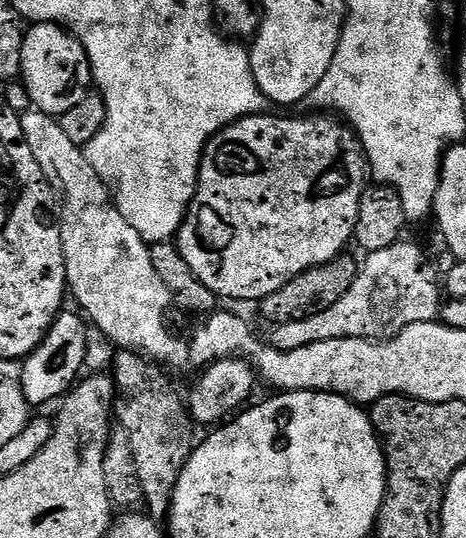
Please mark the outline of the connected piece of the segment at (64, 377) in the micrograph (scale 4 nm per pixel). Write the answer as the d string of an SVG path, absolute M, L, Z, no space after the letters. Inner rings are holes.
M59 315L46 339L21 364L20 382L31 408L38 409L53 399L61 400L79 382L86 354L90 351L90 335L86 332L87 320L78 315Z

